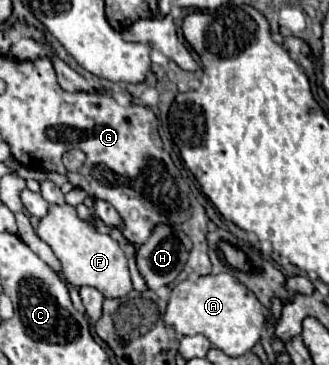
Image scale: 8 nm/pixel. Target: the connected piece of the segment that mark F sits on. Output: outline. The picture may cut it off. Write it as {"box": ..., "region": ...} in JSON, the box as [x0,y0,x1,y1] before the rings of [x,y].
{"box":[37,206,133,298],"region":[[[51,206],[47,216],[39,220],[37,236],[51,246],[71,286],[93,286],[105,298],[125,298],[133,290],[127,258],[121,246],[109,234],[101,234],[87,220],[81,220],[75,212],[75,206]]]}

